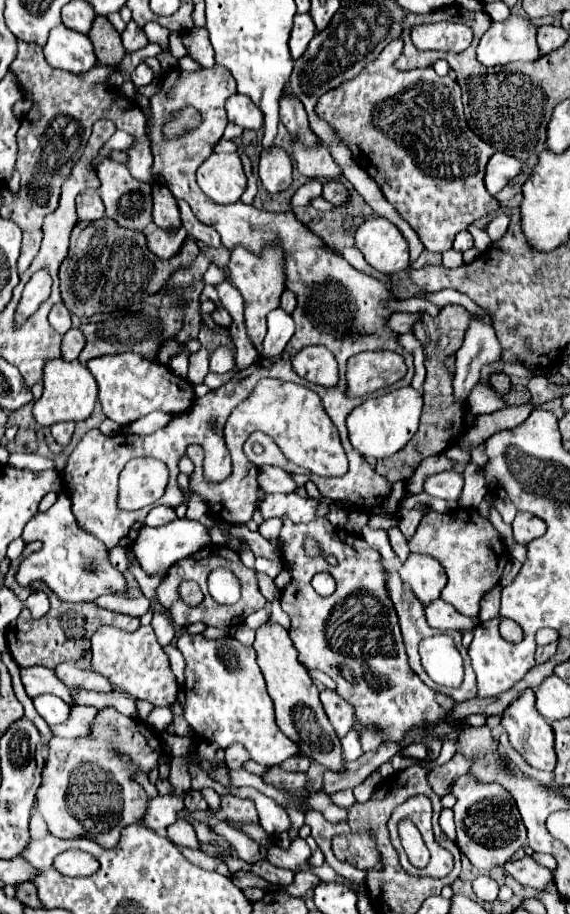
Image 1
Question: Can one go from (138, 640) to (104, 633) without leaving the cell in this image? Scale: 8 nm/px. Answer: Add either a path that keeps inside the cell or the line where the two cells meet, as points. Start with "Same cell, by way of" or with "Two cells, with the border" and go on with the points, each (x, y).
Same cell, by way of (121, 636)

